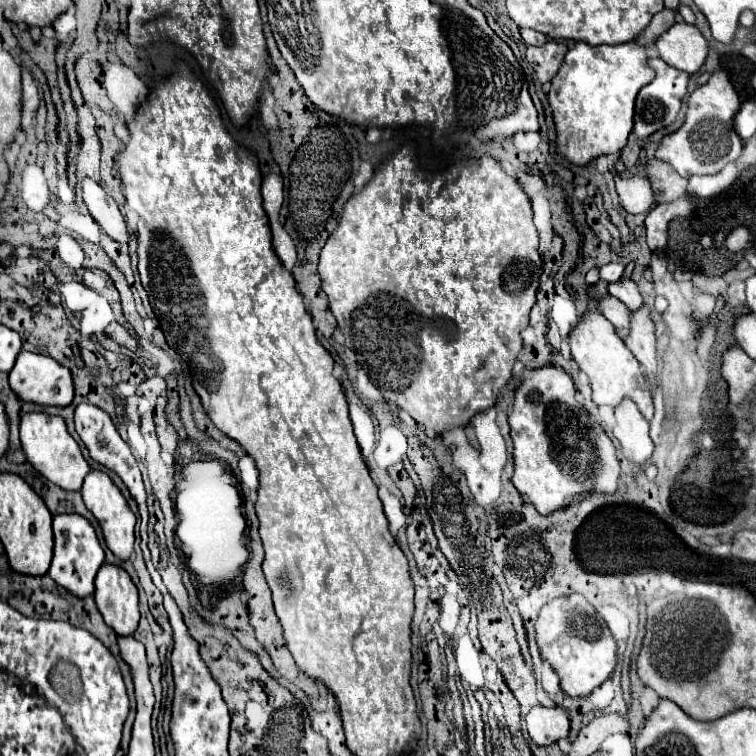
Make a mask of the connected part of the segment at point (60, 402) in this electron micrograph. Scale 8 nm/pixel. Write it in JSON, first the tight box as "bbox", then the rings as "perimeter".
{"bbox":[8,352,74,406],"perimeter":[[[22,352],[14,364],[14,368],[8,374],[8,382],[12,392],[24,400],[24,402],[34,402],[40,406],[68,406],[74,398],[74,384],[72,384],[72,374],[68,368],[52,360],[50,356],[40,356],[32,352]]]}

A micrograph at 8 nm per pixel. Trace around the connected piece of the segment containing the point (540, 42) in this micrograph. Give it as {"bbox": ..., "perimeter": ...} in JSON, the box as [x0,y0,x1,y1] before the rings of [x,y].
{"bbox":[520,28,548,46],"perimeter":[[[522,28],[520,34],[522,34],[522,40],[526,44],[530,44],[530,46],[544,46],[548,42],[548,38],[544,34],[540,34],[540,32],[532,30],[532,28]]]}

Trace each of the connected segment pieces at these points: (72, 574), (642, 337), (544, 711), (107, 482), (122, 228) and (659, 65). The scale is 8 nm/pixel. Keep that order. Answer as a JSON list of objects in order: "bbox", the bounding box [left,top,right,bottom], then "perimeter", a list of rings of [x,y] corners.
[{"bbox":[48,514,104,598],"perimeter":[[[60,514],[54,516],[54,558],[48,576],[72,596],[86,598],[94,594],[94,576],[104,562],[104,550],[96,538],[90,522],[80,514]]]},{"bbox":[624,304,658,380],"perimeter":[[[646,304],[630,314],[630,334],[624,342],[632,350],[636,360],[644,366],[646,374],[656,380],[656,376],[658,376],[658,372],[656,372],[656,336],[654,336],[654,322],[650,318],[650,308]]]},{"bbox":[526,706,570,746],"perimeter":[[[560,706],[532,708],[526,716],[526,724],[530,738],[540,746],[548,746],[562,738],[568,738],[568,730],[570,730],[568,714]]]},{"bbox":[80,470,136,560],"perimeter":[[[92,470],[86,476],[84,486],[82,486],[80,492],[82,492],[82,498],[84,498],[86,508],[96,516],[96,520],[98,520],[98,524],[102,528],[106,546],[114,552],[116,558],[130,560],[130,556],[134,552],[134,524],[136,524],[136,516],[128,508],[122,492],[114,486],[114,482],[108,478],[108,474],[104,474],[100,470]]]},{"bbox":[82,178,130,246],"perimeter":[[[86,178],[82,182],[82,196],[84,196],[84,202],[92,214],[92,218],[100,224],[100,228],[110,236],[114,238],[118,244],[122,246],[128,246],[128,240],[130,240],[130,234],[126,230],[126,222],[124,222],[124,216],[120,214],[116,202],[112,196],[108,196],[98,182]]]},{"bbox":[634,56,690,138],"perimeter":[[[650,56],[648,58],[648,66],[656,72],[656,78],[646,84],[640,92],[638,92],[638,98],[636,98],[636,114],[634,114],[634,134],[638,138],[648,138],[652,132],[672,124],[682,108],[682,100],[686,96],[686,86],[688,86],[688,80],[690,76],[668,66],[664,60],[660,60],[658,56]]]}]

